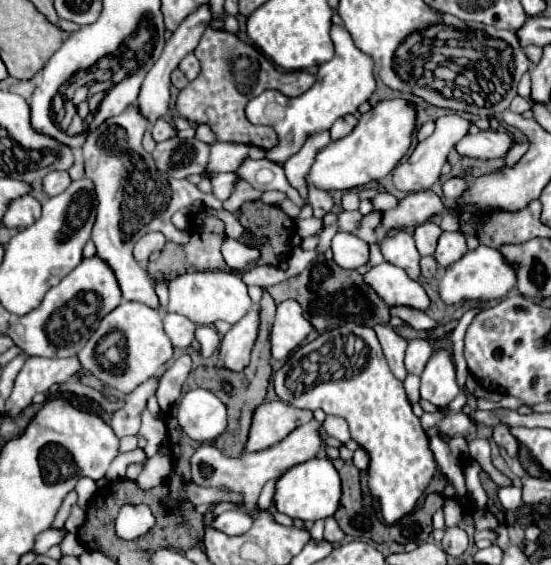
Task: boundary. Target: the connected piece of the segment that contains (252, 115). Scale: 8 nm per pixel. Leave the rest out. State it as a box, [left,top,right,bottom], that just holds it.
[245,24,375,164]

